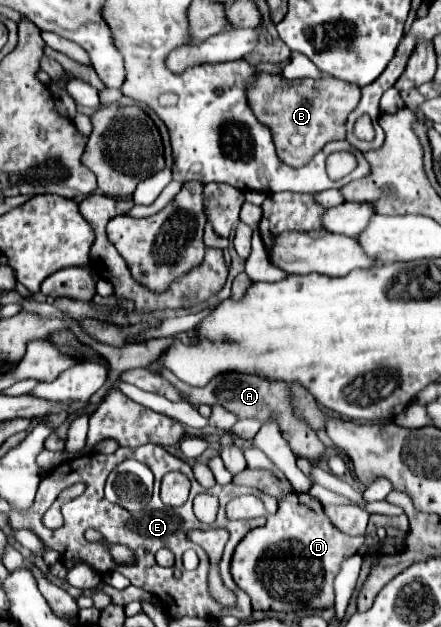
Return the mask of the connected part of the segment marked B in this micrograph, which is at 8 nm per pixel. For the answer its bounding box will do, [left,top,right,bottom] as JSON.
[249,72,359,168]

